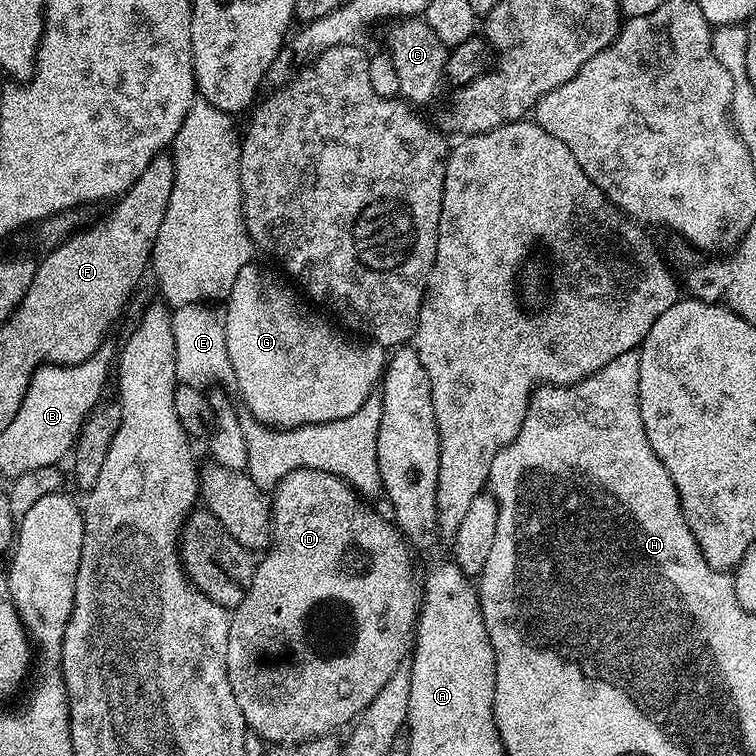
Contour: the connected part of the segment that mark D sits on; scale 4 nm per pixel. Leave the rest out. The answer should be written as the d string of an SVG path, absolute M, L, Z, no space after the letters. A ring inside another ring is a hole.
M303 468L300 471L290 473L286 479L278 485L271 493L271 523L272 523L272 541L270 547L261 555L260 562L255 565L252 581L249 584L248 593L243 598L240 605L238 605L231 613L228 622L228 645L226 646L226 666L228 667L228 677L230 678L230 686L234 690L234 698L238 698L238 710L242 710L244 715L245 725L249 729L252 728L264 740L269 740L267 743L272 746L295 746L297 744L305 744L307 740L318 740L322 736L332 736L336 734L339 728L347 729L349 725L355 721L357 716L360 716L366 710L366 706L370 706L370 702L374 702L374 698L378 695L378 690L382 690L382 686L386 686L386 682L390 682L390 674L394 674L394 670L398 670L409 659L410 649L414 644L414 637L416 635L416 622L418 619L418 576L412 573L412 556L408 553L409 541L406 539L403 532L396 527L391 519L388 520L384 516L379 516L372 508L367 508L365 501L361 499L355 488L340 476L335 476L329 472L322 470L310 470Z

